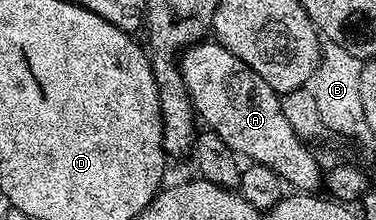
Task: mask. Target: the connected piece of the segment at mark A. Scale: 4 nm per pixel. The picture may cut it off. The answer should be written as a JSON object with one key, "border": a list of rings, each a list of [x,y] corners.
{"border":[[[201,42],[184,49],[178,60],[180,73],[190,90],[197,117],[235,154],[253,164],[270,166],[289,189],[312,194],[321,187],[322,167],[309,145],[294,132],[282,114],[280,96],[246,62],[215,42]]]}

